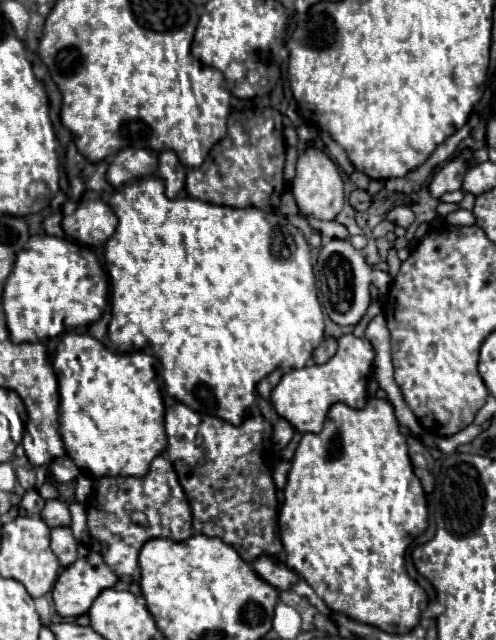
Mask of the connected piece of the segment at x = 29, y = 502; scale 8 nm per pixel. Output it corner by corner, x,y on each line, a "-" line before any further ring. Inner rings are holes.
35,488
25,492
25,496
23,496
23,500
21,500
21,508
25,508
25,510
27,510
29,514
33,514
33,516
39,516
41,510
43,510
43,506
45,506
45,500
39,496
39,492
37,492

